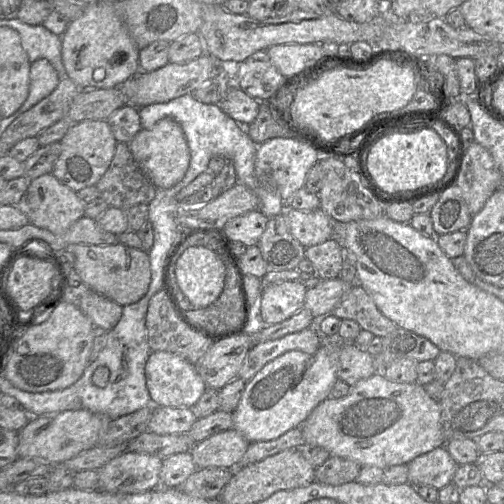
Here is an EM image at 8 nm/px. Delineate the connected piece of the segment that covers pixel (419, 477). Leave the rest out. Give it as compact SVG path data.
M445 446L420 455L407 464L408 483L415 486L431 486L437 490L452 484L459 464Z

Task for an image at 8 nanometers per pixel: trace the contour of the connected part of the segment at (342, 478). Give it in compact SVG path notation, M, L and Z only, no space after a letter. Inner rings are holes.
M330 456L315 470L315 481L327 485L342 485L355 481L361 466L349 459Z

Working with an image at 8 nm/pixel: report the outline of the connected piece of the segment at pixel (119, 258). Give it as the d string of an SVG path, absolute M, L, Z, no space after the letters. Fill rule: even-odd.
M117 243L112 245L69 244L66 249L74 259L74 271L95 292L121 306L138 302L151 282L148 251Z

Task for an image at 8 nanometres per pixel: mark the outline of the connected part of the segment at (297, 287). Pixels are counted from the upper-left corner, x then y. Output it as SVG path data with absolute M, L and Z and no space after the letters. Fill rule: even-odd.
M284 281L262 287L257 303L257 324L274 325L304 308L308 288L301 281Z

